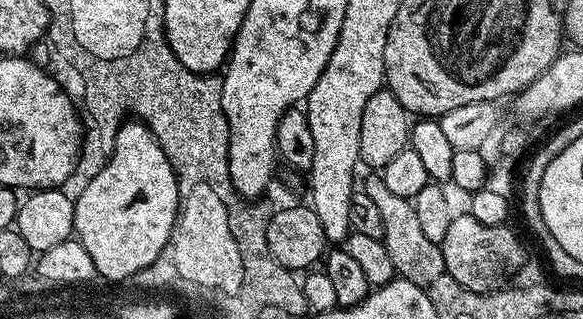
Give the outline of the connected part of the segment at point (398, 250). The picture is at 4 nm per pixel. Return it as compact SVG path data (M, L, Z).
M379 176L368 180L365 192L369 200L377 204L377 209L381 211L381 220L385 220L382 240L389 252L389 260L393 260L396 275L423 287L424 290L433 288L433 286L441 288L439 280L449 284L441 246L425 236L420 221L417 220L417 212L412 199L397 196L397 192L389 192L389 188L385 188L382 177Z

